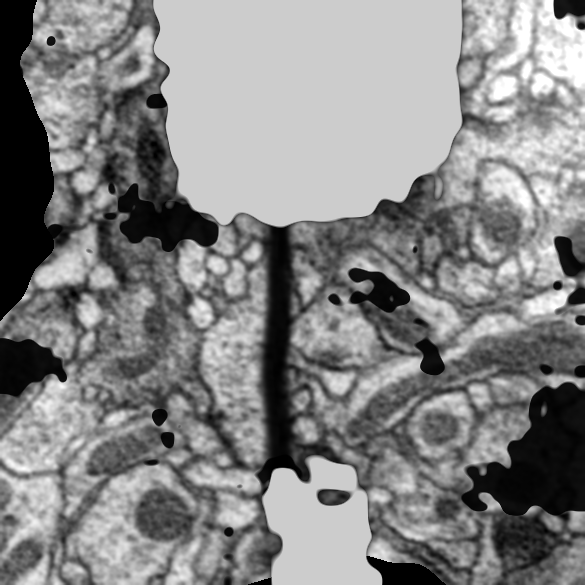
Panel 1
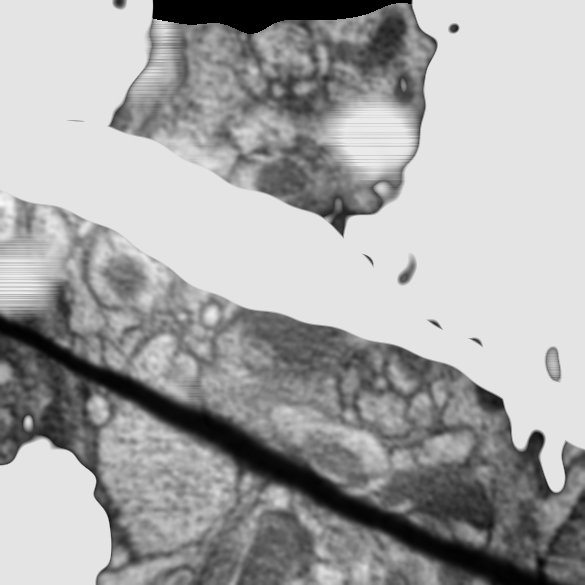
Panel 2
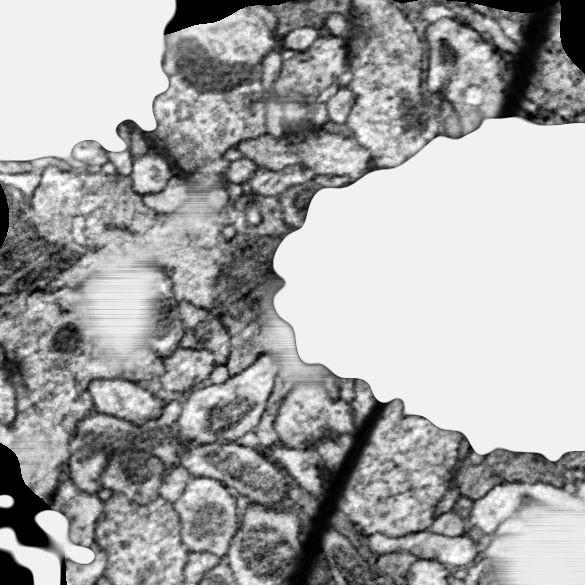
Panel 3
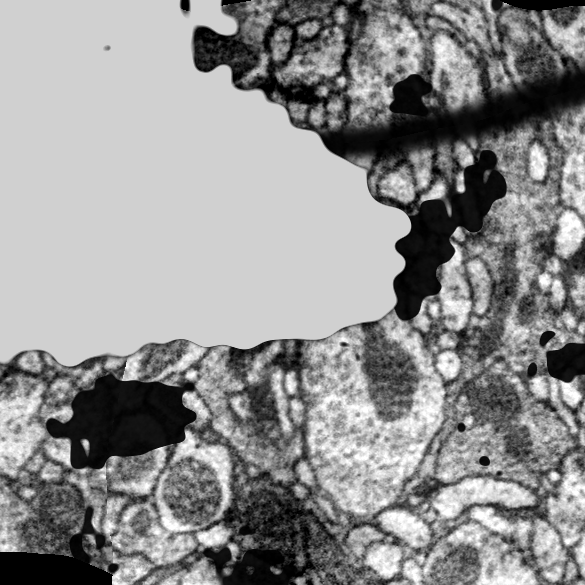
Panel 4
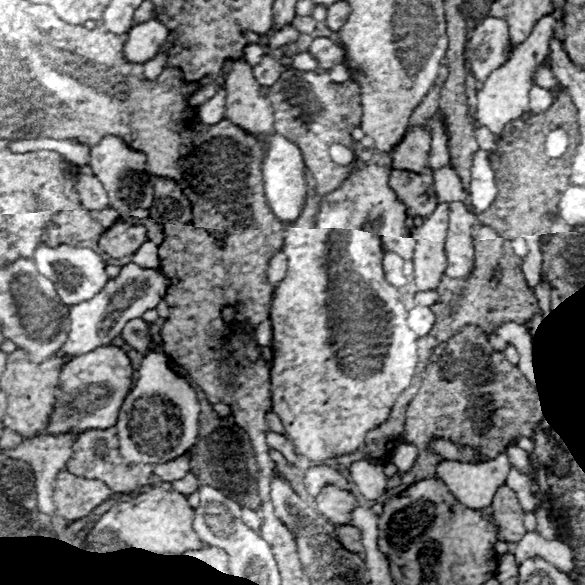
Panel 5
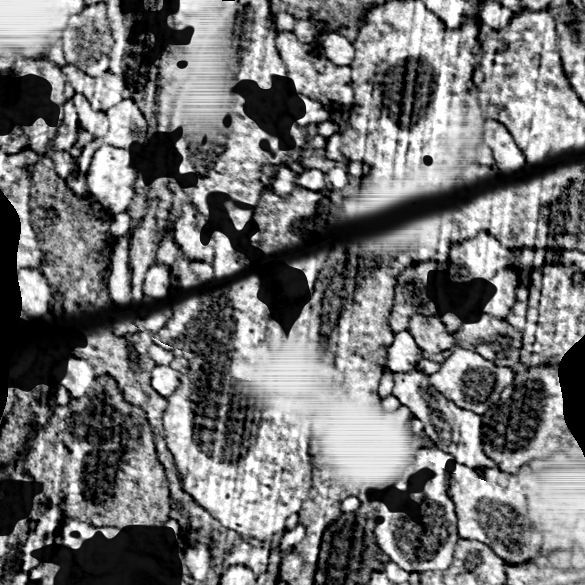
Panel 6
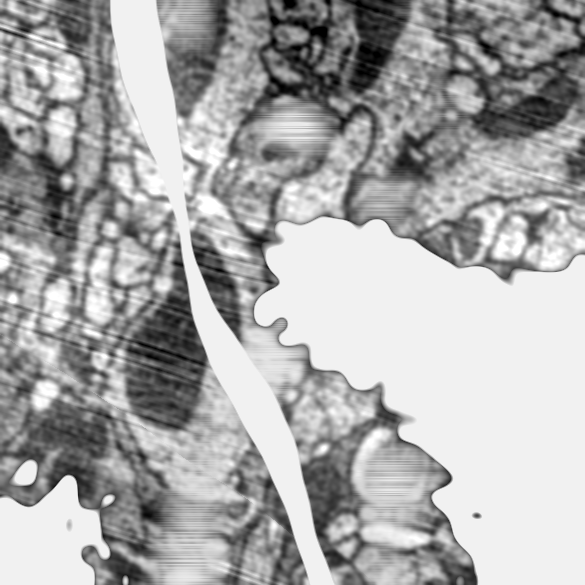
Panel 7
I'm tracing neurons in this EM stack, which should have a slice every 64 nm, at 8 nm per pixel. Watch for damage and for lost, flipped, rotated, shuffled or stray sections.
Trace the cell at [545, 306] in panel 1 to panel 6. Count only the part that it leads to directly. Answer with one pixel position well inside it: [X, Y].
[468, 380]

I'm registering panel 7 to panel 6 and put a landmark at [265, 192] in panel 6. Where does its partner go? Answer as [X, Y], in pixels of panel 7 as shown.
[245, 119]

